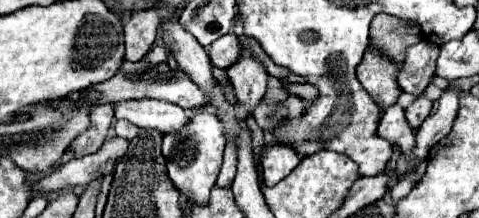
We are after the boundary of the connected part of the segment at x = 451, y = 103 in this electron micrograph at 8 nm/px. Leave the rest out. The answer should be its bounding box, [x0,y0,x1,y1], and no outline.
[415,88,463,164]

